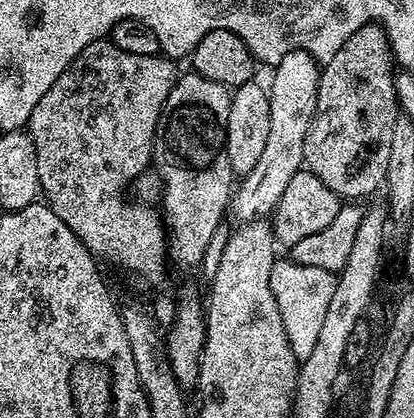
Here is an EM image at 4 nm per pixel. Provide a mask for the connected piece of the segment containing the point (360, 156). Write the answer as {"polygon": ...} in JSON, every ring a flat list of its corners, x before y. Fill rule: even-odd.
{"polygon":[[369,23,368,26,358,29,358,33,354,33,354,37,350,37,350,41,346,41,346,45,342,45,342,49,338,49,338,53,334,53,334,57,330,57,328,63,323,64,320,72,320,80,318,81,318,101,316,102,316,112,312,118,310,129,306,133,306,145,304,146,304,167,314,173,314,177,318,177,318,181,322,181,330,189,334,189,334,193,339,195,344,201,360,201,356,199,364,199,367,195,372,195,376,190,385,186,387,177,387,166,390,160,390,143,393,140,393,130,396,116,398,114,398,100,396,97,396,75,394,74,394,56,392,53,392,44,388,42,388,32,378,23]]}

